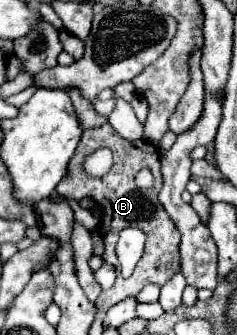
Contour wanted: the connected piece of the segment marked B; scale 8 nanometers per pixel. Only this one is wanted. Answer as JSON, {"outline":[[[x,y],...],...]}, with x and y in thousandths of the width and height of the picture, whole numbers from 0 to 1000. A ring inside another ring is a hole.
{"outline":[[[443,367],[426,379],[401,379],[401,385],[367,385],[350,397],[333,445],[316,451],[316,475],[300,475],[283,522],[241,552],[241,576],[283,588],[283,594],[333,594],[350,582],[376,582],[376,588],[401,594],[401,606],[426,624],[418,696],[426,696],[435,719],[494,719],[494,696],[536,684],[536,678],[578,678],[578,684],[612,690],[612,701],[620,701],[612,755],[586,773],[561,821],[544,833],[494,833],[485,851],[460,869],[435,869],[426,887],[401,899],[401,910],[426,934],[443,934],[460,916],[519,899],[527,887],[570,887],[629,845],[654,845],[654,851],[688,857],[738,815],[755,815],[755,684],[738,678],[738,666],[722,660],[722,648],[705,642],[705,630],[688,624],[688,612],[662,594],[671,552],[679,552],[679,516],[671,516],[671,451],[662,451],[662,439],[646,439],[612,415],[536,421],[460,367]],[[426,439],[468,445],[477,499],[435,528],[367,522],[350,510],[350,487],[392,451],[409,451]],[[603,499],[620,499],[646,516],[654,552],[637,564],[586,564],[578,546],[570,546],[570,522]]]}

